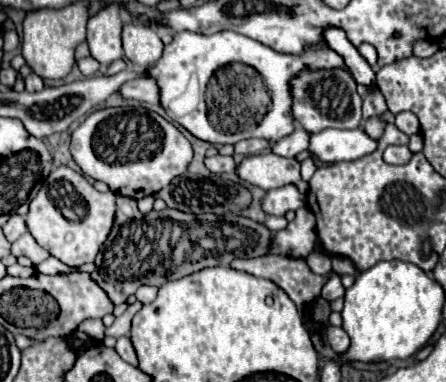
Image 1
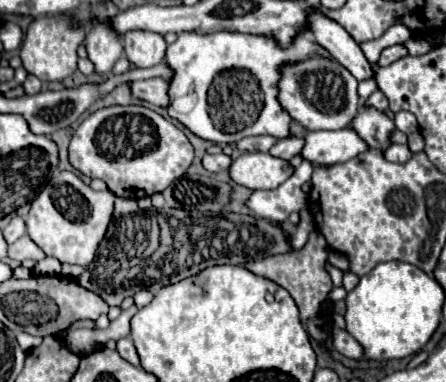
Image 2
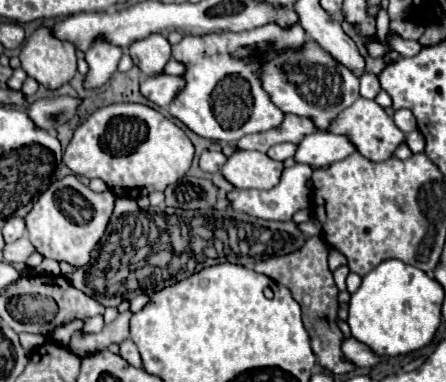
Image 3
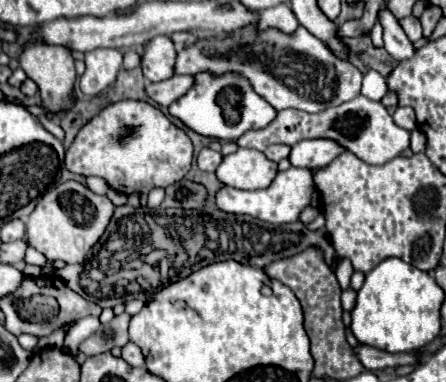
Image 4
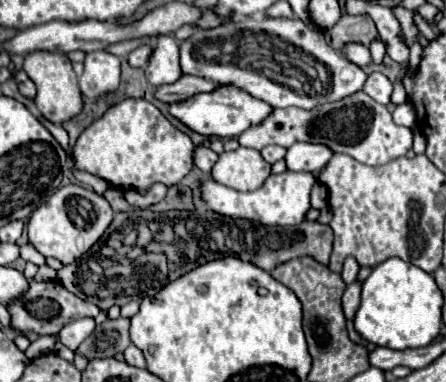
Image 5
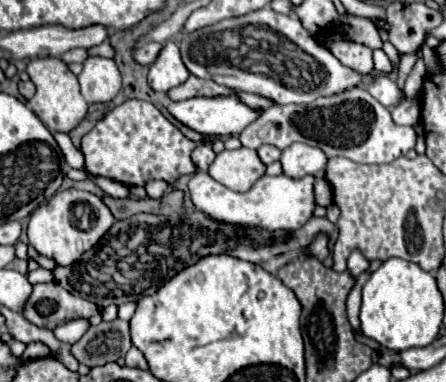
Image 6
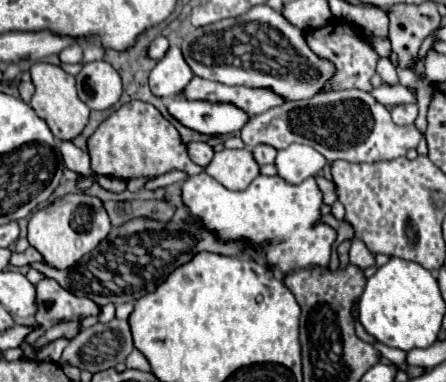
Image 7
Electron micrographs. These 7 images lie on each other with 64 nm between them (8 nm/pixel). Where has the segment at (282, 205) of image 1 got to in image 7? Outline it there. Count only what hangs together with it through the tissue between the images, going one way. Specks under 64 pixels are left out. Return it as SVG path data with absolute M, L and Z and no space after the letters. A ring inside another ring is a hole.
M202 172L198 176L190 176L182 184L182 202L188 210L188 218L194 224L204 226L220 242L234 242L234 240L248 242L246 250L250 254L264 256L266 264L280 270L282 276L288 276L290 272L294 272L298 268L314 268L314 266L328 268L328 264L330 264L330 254L332 254L330 248L336 240L336 230L330 228L328 224L320 224L322 222L320 208L324 202L322 202L322 192L314 178L308 178L302 184L292 186L292 184L280 180L280 176L258 176L252 180L252 184L246 190L232 192L232 190L224 188L220 182L216 182L212 176Z

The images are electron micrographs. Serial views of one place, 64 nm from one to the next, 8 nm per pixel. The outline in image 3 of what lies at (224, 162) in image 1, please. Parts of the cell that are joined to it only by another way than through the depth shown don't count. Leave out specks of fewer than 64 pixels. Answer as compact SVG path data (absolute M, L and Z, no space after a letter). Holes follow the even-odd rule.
M204 150L202 156L200 156L200 168L204 172L218 172L224 164L226 156L222 152L210 152L210 150Z

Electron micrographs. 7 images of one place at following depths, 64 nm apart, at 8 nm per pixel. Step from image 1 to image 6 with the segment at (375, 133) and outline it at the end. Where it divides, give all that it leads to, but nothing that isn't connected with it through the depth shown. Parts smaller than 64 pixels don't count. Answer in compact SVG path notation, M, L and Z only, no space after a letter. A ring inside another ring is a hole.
M356 86L334 96L316 98L312 104L286 104L264 110L240 134L242 146L256 150L262 144L272 144L280 150L294 142L320 148L328 158L344 156L360 164L386 164L404 156L416 146L416 130L412 126L394 124L390 110L384 108L366 88Z

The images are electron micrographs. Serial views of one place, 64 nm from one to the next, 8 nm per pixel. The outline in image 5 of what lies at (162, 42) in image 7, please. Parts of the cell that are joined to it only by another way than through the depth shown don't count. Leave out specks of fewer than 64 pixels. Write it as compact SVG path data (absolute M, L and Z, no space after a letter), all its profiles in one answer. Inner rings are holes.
M140 46L140 48L136 48L136 50L128 56L130 66L140 66L140 68L144 68L144 66L148 64L148 58L150 58L152 50L154 50L152 46Z

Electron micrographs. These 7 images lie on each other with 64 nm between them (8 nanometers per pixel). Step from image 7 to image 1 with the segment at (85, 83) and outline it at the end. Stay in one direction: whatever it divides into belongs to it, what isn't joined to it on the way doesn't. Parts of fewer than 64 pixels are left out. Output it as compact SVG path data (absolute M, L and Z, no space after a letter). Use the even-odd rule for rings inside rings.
M110 4L88 20L88 46L92 58L96 58L104 68L122 58L122 20L118 14L118 4Z

